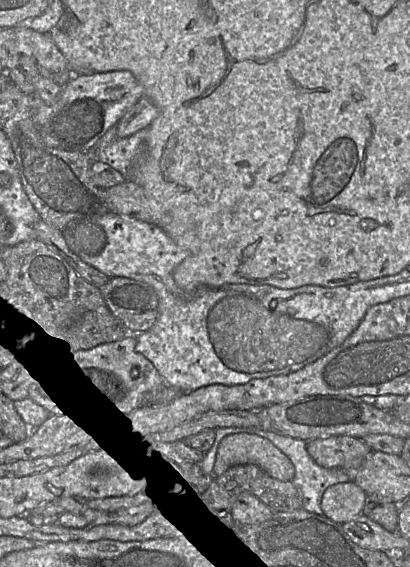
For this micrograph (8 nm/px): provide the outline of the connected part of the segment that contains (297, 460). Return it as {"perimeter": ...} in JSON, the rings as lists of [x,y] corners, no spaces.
{"perimeter":[[[255,426],[225,427],[216,429],[215,443],[211,449],[206,452],[205,457],[202,460],[203,471],[206,473],[206,475],[214,475],[214,466],[218,455],[218,449],[222,440],[229,435],[237,433],[250,433],[267,438],[285,455],[288,456],[296,470],[295,477],[293,478],[292,482],[301,494],[302,508],[306,511],[313,512],[318,515],[323,515],[321,500],[326,489],[335,484],[346,483],[352,480],[352,472],[347,472],[337,468],[324,468],[316,464],[316,462],[311,458],[307,451],[307,441],[283,435],[278,432],[263,430]]]}

